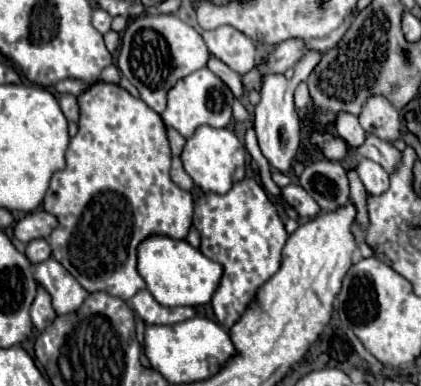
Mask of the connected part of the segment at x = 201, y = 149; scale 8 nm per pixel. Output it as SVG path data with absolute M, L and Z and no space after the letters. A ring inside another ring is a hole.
M197 128L197 132L187 140L181 160L185 172L203 192L225 194L233 182L241 182L245 178L245 144L229 128Z

